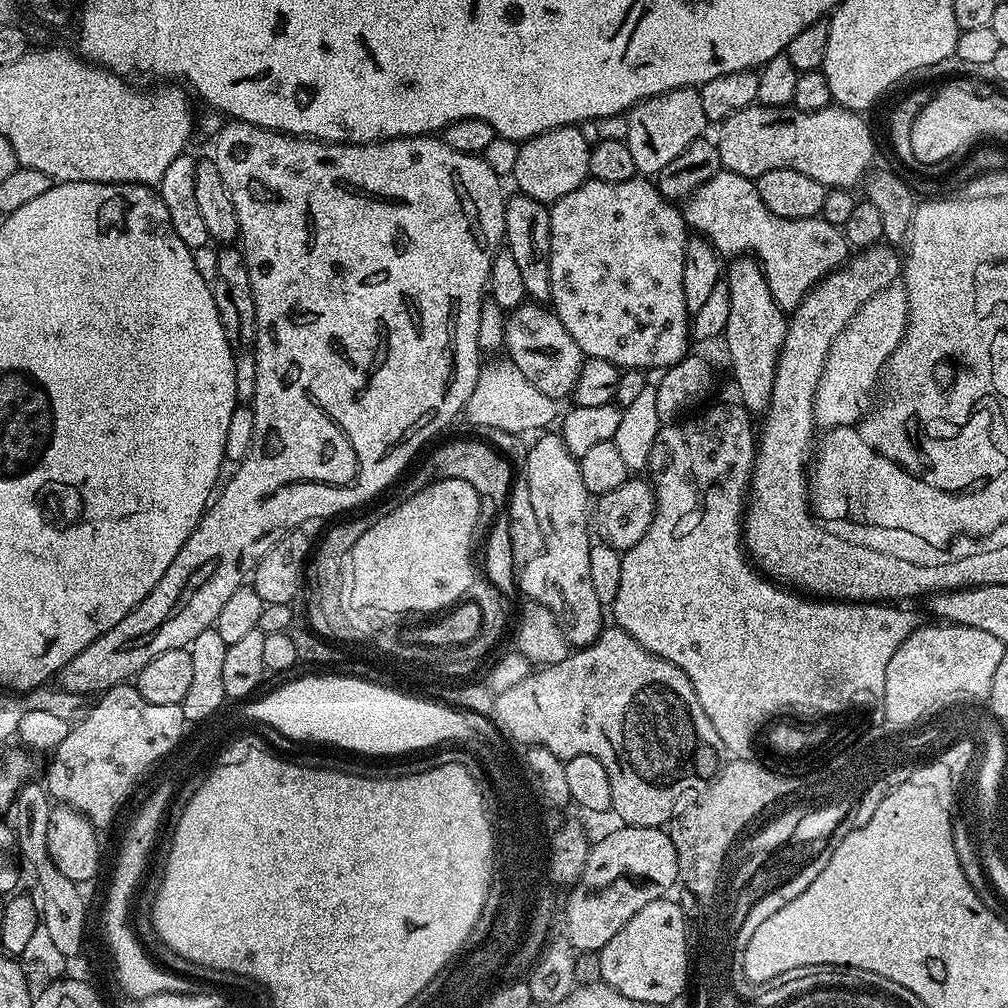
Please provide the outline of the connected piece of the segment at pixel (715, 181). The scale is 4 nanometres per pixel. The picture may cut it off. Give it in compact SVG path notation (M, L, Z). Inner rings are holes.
M727 170L714 174L710 182L698 186L698 190L694 190L694 194L683 201L682 211L685 225L693 233L708 239L721 257L735 258L751 254L764 271L764 277L770 286L770 294L774 294L774 302L778 302L778 306L785 314L796 309L808 292L826 279L831 272L841 267L850 256L848 240L837 225L826 222L821 215L795 220L774 214L766 206L766 202L762 202L762 194L758 194L755 179L751 176L734 174Z

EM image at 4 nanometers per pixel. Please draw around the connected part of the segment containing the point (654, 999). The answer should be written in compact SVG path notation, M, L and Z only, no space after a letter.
M661 898L642 906L610 942L599 951L601 978L618 994L634 1002L650 1002L653 1006L672 1004L686 992L684 980L684 940L680 914L669 898Z

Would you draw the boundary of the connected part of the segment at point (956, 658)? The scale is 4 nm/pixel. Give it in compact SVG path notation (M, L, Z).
M931 623L916 627L890 658L892 669L886 673L885 686L892 720L916 720L918 712L930 710L930 705L946 702L949 697L983 701L998 662L1002 662L1006 646L994 634L961 624Z

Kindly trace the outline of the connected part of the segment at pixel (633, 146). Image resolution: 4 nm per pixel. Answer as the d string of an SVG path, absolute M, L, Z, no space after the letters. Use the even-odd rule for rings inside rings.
M679 88L651 96L649 100L629 108L626 117L629 129L625 141L634 158L637 173L644 178L655 177L662 166L674 162L674 158L678 158L678 154L682 154L690 142L705 135L704 127L709 127L710 124L702 110L699 91L694 88Z

